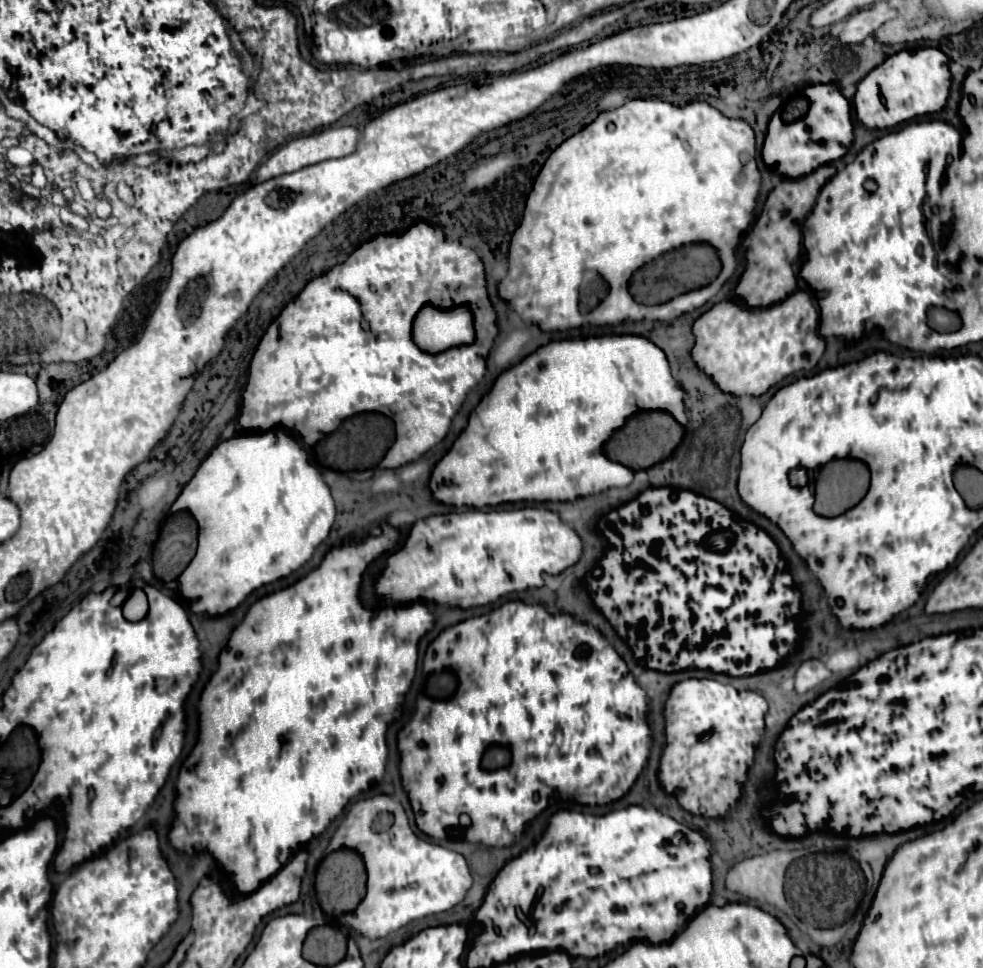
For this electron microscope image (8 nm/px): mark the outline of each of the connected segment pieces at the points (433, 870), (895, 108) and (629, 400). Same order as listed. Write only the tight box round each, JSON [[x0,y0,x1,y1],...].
[[326,795,472,939],[854,49,950,129],[430,335,688,509]]

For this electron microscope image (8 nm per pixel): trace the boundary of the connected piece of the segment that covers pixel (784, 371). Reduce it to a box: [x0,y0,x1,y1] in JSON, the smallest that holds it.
[690,291,826,397]

